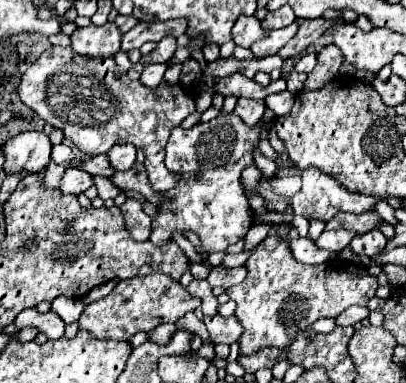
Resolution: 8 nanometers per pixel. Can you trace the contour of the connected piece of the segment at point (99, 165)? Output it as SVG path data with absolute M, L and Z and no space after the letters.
M96 155L88 161L84 161L84 171L88 171L90 175L102 175L102 177L112 177L114 169L108 163L106 155Z

